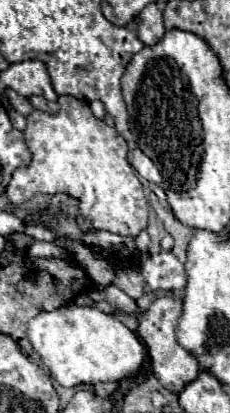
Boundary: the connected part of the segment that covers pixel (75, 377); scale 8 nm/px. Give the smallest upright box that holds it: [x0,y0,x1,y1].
[26,304,146,388]

